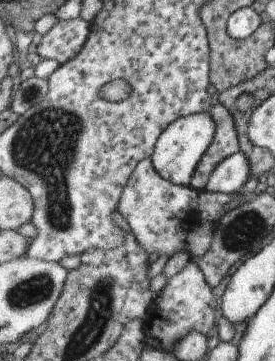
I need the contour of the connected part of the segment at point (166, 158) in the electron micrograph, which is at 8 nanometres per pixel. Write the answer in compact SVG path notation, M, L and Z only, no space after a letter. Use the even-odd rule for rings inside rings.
M211 111L179 117L171 123L156 142L155 152L151 155L155 168L168 180L181 186L190 186L200 160L214 141L216 122Z

